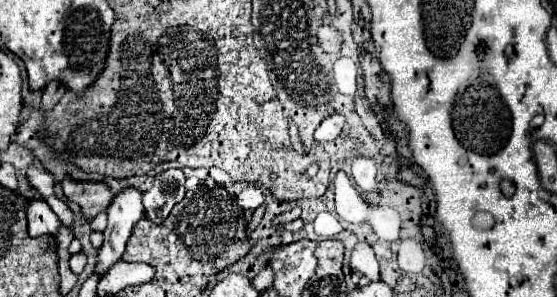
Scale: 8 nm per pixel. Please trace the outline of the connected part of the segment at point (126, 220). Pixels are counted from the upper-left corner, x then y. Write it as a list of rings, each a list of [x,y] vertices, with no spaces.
[[[125,188],[119,192],[111,206],[107,208],[107,218],[109,224],[103,232],[103,246],[99,248],[97,254],[97,264],[95,264],[95,274],[103,278],[109,268],[121,260],[127,240],[131,238],[133,226],[145,216],[143,204],[141,204],[141,192],[137,188]]]

